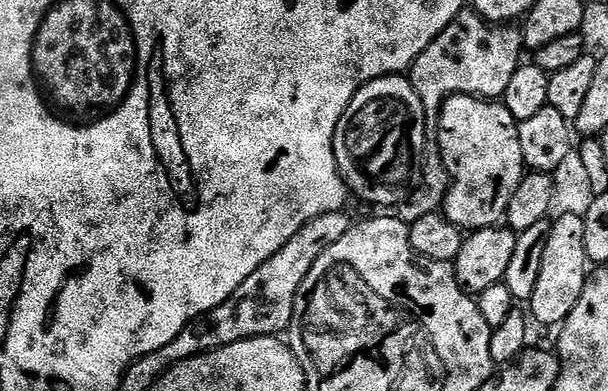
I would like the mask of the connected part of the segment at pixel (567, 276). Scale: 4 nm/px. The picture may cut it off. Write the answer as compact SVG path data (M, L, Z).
M562 214L552 221L550 239L546 243L546 255L542 255L542 272L530 302L530 317L540 325L559 327L572 314L582 291L588 285L590 262L586 255L586 227L583 216Z

